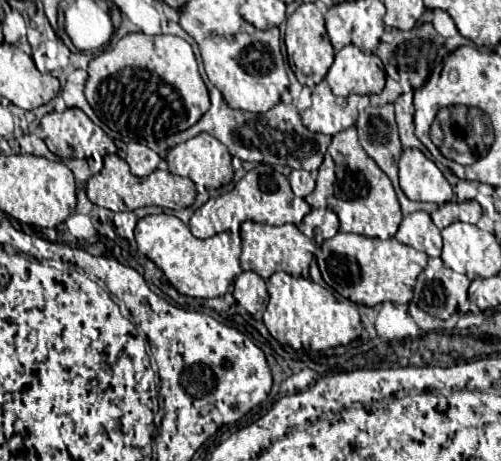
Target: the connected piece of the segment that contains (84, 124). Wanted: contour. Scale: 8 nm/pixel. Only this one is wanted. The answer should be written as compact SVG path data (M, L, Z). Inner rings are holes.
M68 108L64 112L50 112L40 122L39 136L44 140L48 149L60 158L90 158L94 152L102 156L117 152L113 139L106 136L106 132L97 126L80 110L80 108Z

